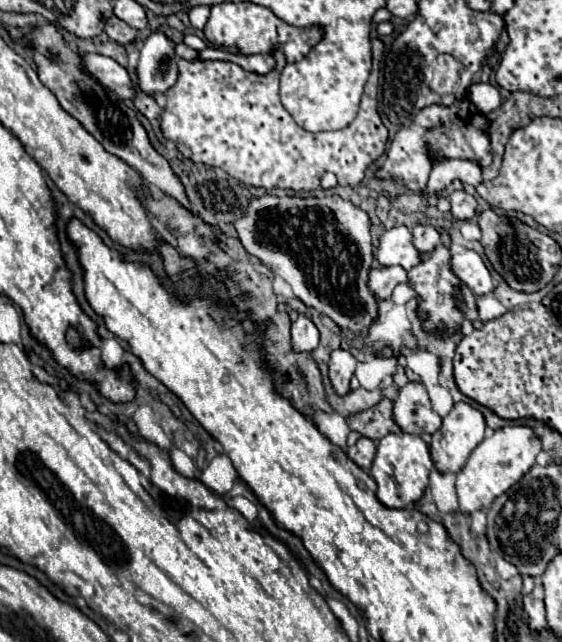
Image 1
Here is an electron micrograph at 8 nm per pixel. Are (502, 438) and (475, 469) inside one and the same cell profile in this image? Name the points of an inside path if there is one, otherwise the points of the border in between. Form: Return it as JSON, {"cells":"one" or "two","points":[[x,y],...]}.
{"cells":"one","points":[[474,464]]}

